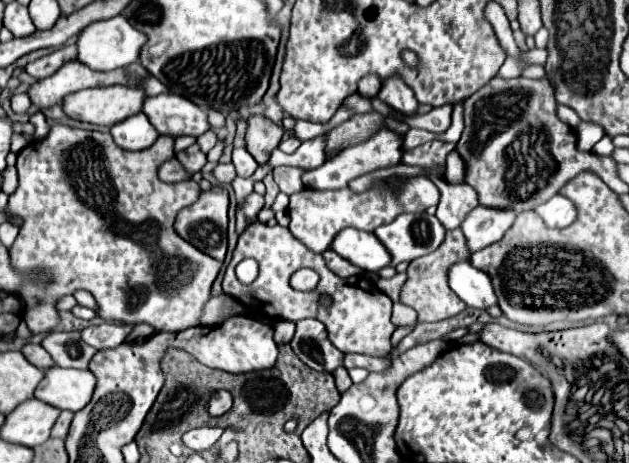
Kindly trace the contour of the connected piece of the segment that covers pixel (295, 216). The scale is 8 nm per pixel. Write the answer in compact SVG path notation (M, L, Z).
M428 177L416 179L400 179L398 187L390 187L388 183L380 187L372 187L364 193L354 193L350 187L342 187L336 191L318 191L318 189L302 189L300 193L290 195L290 231L302 241L310 251L324 253L330 247L330 241L344 227L354 227L362 231L374 231L378 225L394 221L400 213L422 213L430 205L436 205L440 199L438 187Z

